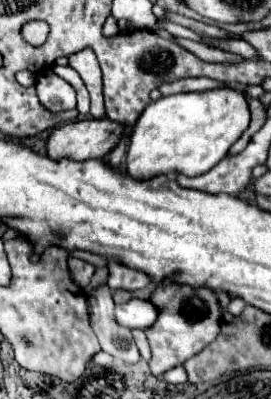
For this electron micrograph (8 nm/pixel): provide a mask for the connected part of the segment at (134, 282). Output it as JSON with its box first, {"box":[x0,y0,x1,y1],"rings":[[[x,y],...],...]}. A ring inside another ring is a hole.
{"box":[107,261,150,291],"rings":[[[108,261],[109,277],[107,280],[110,289],[128,289],[128,291],[136,291],[136,289],[144,289],[148,283],[150,283],[150,277],[142,271],[136,271],[136,269],[130,269],[122,263],[114,263],[114,261]]]}

